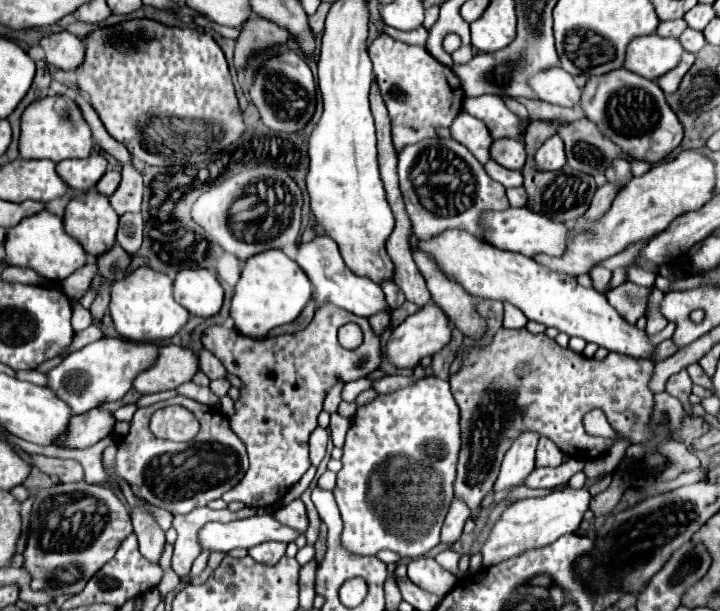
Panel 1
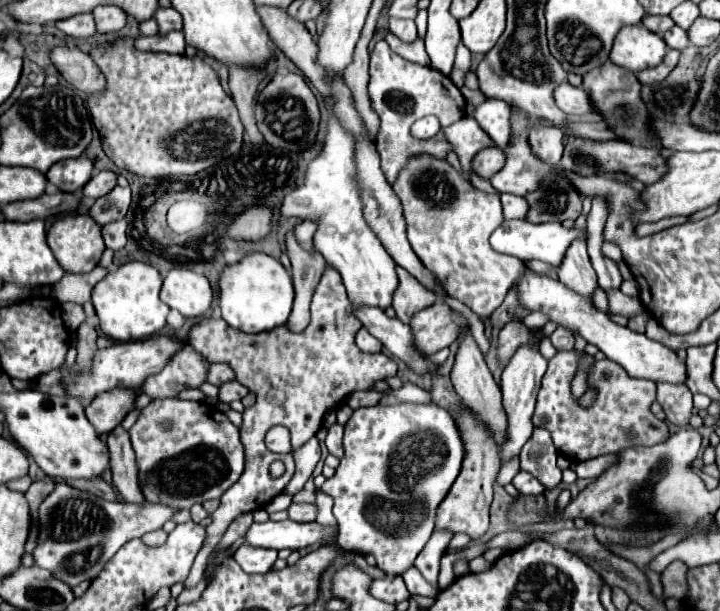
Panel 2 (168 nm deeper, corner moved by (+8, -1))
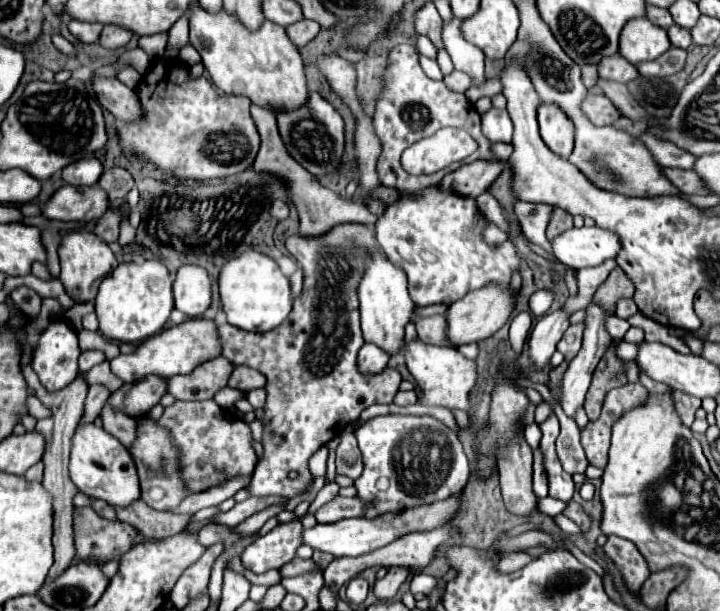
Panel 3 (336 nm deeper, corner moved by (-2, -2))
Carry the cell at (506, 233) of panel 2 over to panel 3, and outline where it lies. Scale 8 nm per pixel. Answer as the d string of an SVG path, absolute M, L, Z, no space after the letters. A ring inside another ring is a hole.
M592 226L592 228L572 228L560 234L554 242L554 256L570 266L570 268L586 268L586 266L598 266L608 258L616 258L622 244L620 238L604 228Z

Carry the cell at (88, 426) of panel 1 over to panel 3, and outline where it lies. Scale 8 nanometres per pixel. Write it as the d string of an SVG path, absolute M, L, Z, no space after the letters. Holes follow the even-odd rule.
M146 376L140 382L124 384L120 390L116 390L110 396L110 404L114 404L114 408L120 408L130 416L140 416L150 408L154 408L160 402L160 398L166 394L166 390L168 386L164 378Z

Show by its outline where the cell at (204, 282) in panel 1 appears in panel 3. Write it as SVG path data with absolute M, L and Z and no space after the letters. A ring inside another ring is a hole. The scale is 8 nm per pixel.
M186 264L176 272L174 306L190 318L200 318L212 302L212 282L204 268Z

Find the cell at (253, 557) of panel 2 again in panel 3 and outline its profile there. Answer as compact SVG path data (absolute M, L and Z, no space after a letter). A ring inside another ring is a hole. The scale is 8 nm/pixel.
M286 522L278 524L266 536L252 542L240 556L242 566L254 574L264 574L272 568L282 568L296 556L296 550L302 546L302 524Z

